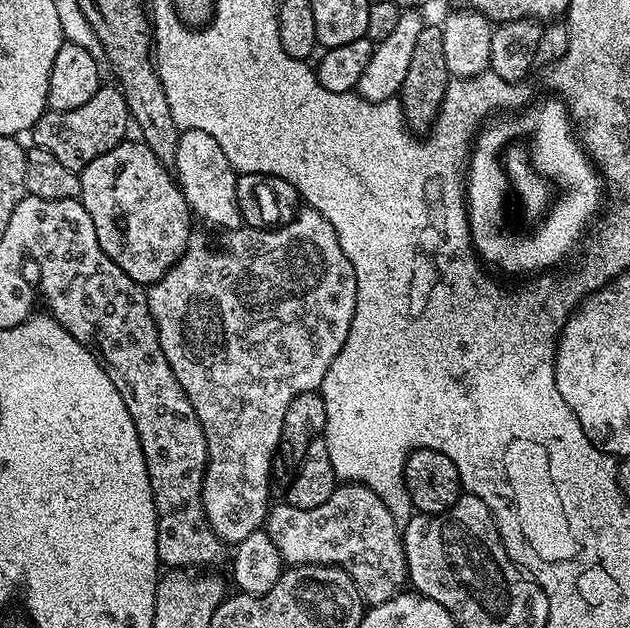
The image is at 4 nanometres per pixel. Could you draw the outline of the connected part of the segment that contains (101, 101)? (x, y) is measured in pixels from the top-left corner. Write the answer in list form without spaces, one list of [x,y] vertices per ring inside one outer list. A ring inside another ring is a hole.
[[[102,86],[83,106],[75,106],[75,110],[46,110],[31,129],[32,143],[43,150],[51,150],[67,170],[80,174],[99,154],[107,154],[115,146],[126,139],[128,128],[131,128],[131,117],[125,96],[120,87]]]

